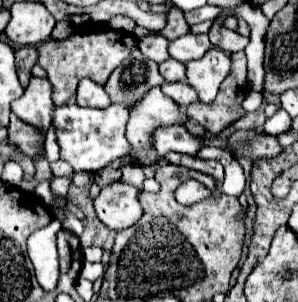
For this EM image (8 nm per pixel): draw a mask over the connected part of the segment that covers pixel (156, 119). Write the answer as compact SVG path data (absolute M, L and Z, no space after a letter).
M161 88L149 90L145 98L131 110L133 112L127 122L127 140L133 146L133 158L153 160L149 138L153 138L153 130L157 130L157 126L185 126L185 122L189 122L189 116L177 106L177 102L165 96Z

